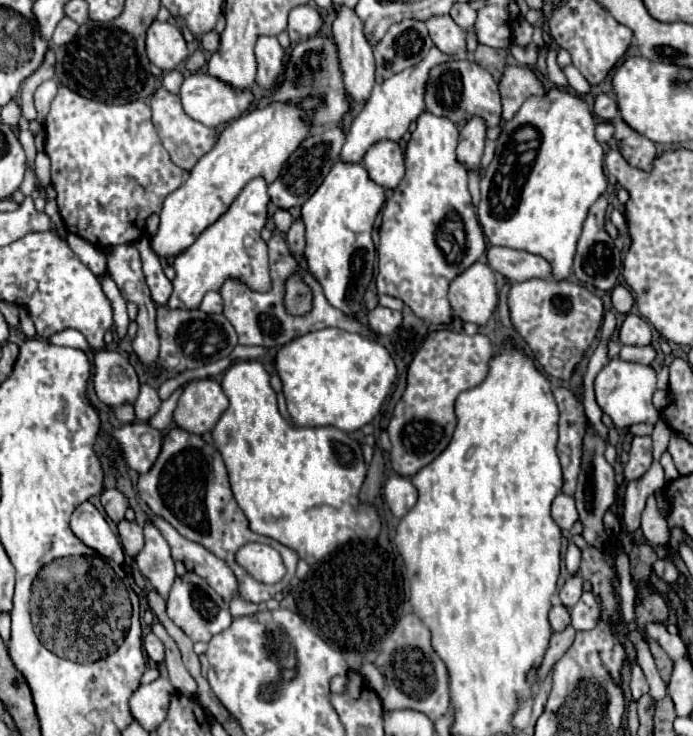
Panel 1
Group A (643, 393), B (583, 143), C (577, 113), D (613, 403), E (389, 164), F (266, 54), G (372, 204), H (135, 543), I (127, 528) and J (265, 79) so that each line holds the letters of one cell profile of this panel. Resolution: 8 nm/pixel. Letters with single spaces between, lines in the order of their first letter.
A D
B C
E
F J
G
H I

